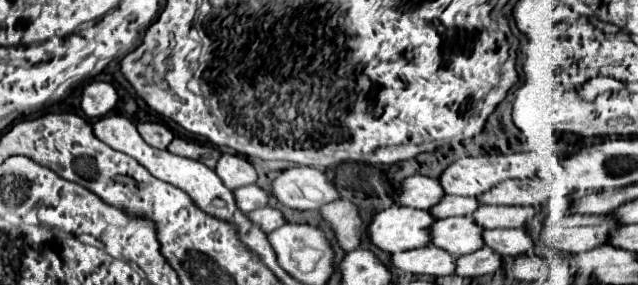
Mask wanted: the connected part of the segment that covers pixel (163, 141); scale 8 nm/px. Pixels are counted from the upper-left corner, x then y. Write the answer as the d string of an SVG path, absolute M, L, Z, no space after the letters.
M158 122L138 124L138 132L154 148L168 148L170 140L174 140L172 130L168 126L164 126L164 124L158 124Z

